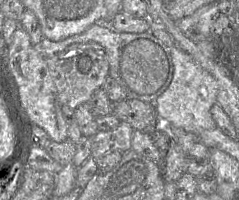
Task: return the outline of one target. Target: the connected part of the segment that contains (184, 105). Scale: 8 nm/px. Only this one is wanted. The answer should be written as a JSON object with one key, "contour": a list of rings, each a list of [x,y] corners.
{"contour":[[[176,46],[170,48],[173,76],[166,90],[153,102],[156,114],[164,127],[176,127],[199,134],[217,128],[210,109],[216,103],[218,84],[194,59]]]}

